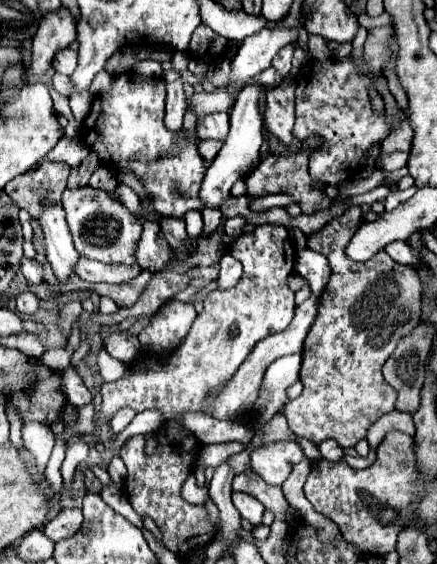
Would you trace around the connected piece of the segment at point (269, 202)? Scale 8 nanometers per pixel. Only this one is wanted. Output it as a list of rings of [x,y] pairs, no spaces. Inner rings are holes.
[[[276,194],[276,196],[266,196],[266,198],[256,198],[250,208],[252,208],[252,210],[270,210],[270,208],[274,208],[274,206],[284,206],[284,208],[286,208],[286,206],[290,206],[290,204],[294,204],[294,202],[296,202],[296,200],[294,200],[294,198],[288,198],[286,194],[284,194],[284,196],[282,196],[282,194],[280,194],[280,196]]]

